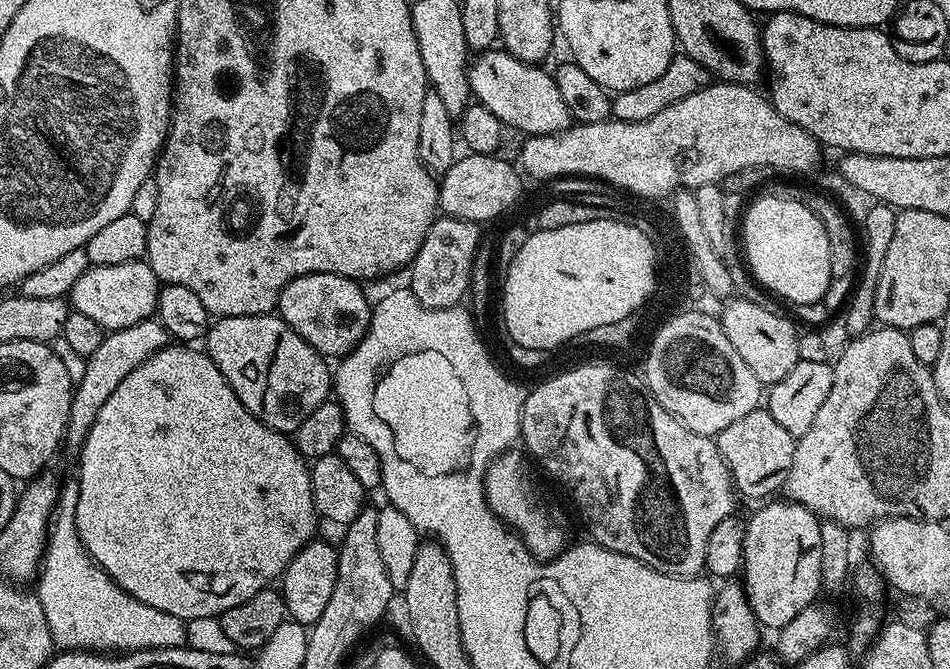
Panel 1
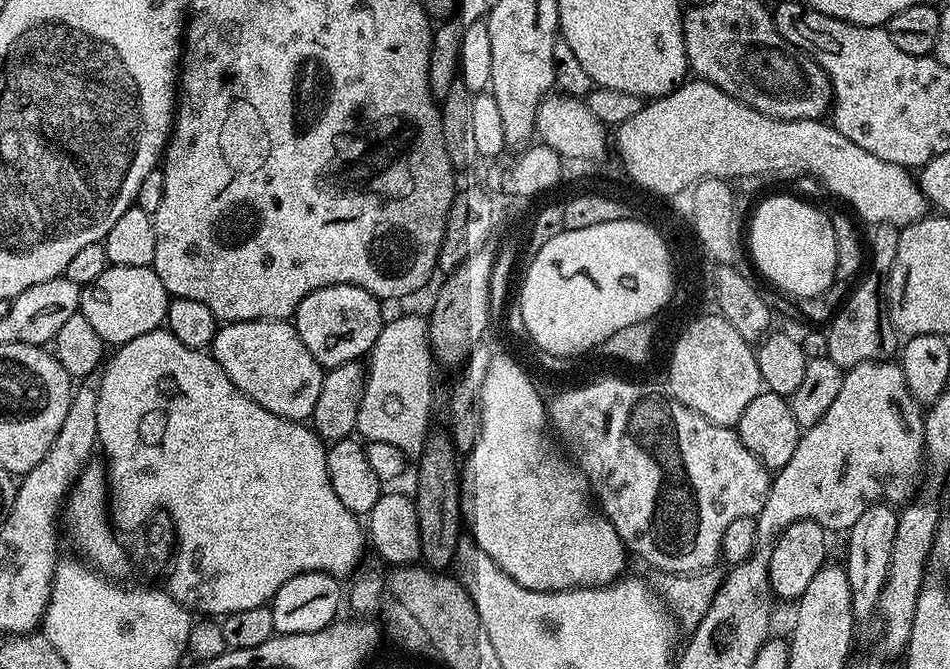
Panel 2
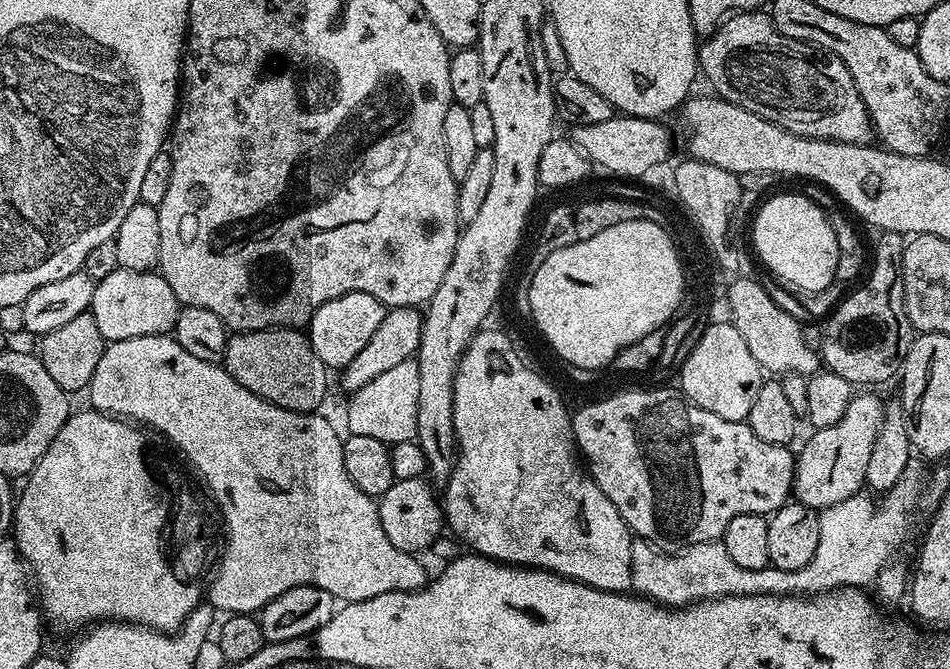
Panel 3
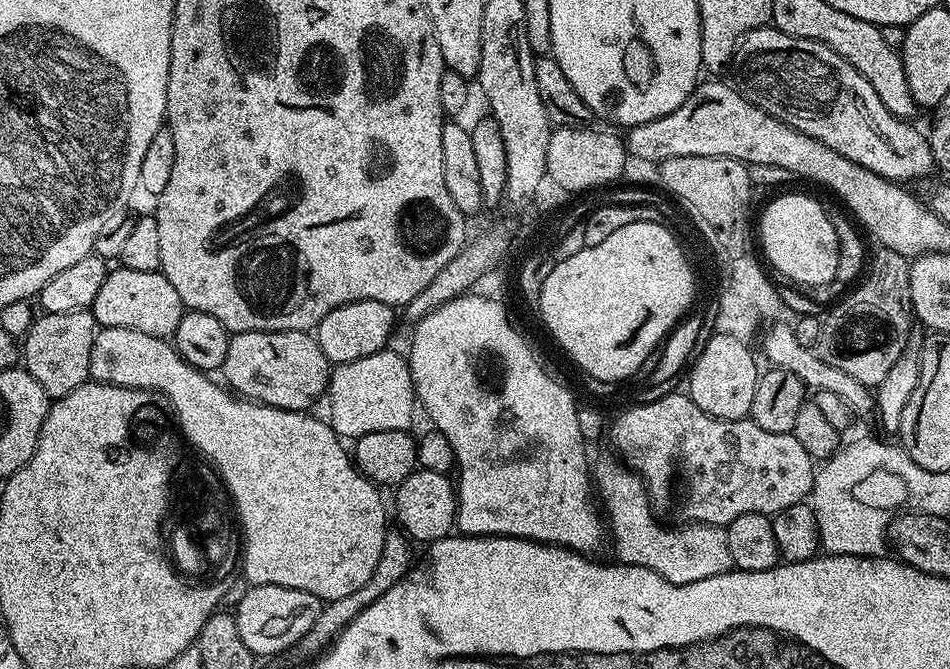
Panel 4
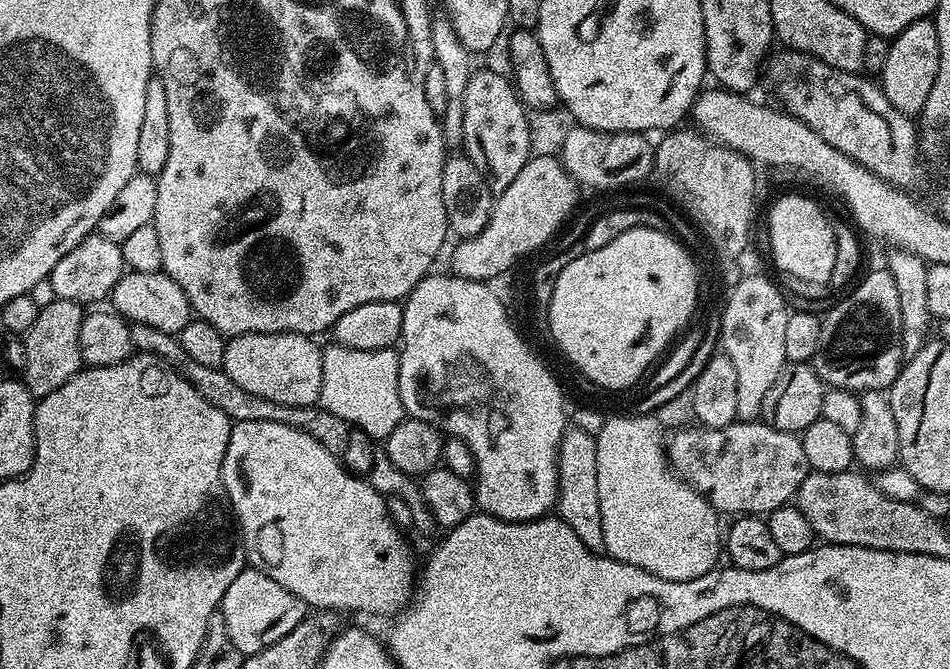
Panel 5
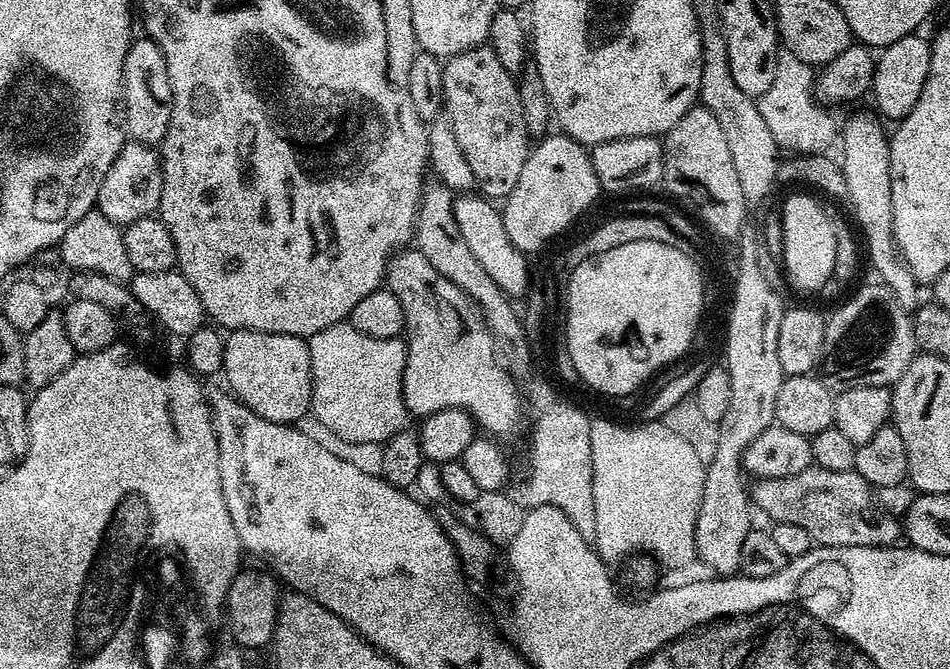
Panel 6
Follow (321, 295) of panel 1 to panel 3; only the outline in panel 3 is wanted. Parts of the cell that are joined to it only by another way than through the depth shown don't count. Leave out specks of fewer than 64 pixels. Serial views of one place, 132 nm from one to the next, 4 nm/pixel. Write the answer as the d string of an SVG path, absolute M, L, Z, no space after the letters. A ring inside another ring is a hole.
M361 292L342 294L333 300L327 300L318 310L312 312L306 325L306 335L314 354L329 370L343 370L370 342L374 330L378 330L386 309L378 298Z

